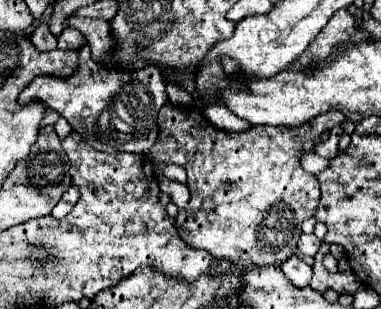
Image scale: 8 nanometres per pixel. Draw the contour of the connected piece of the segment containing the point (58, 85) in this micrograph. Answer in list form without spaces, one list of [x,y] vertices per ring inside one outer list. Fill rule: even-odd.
[[[81,48],[79,66],[69,78],[37,76],[19,94],[19,104],[41,100],[57,110],[89,146],[101,152],[133,152],[145,154],[157,140],[157,112],[167,102],[165,78],[157,66],[135,72],[107,72],[91,60],[91,48]]]

